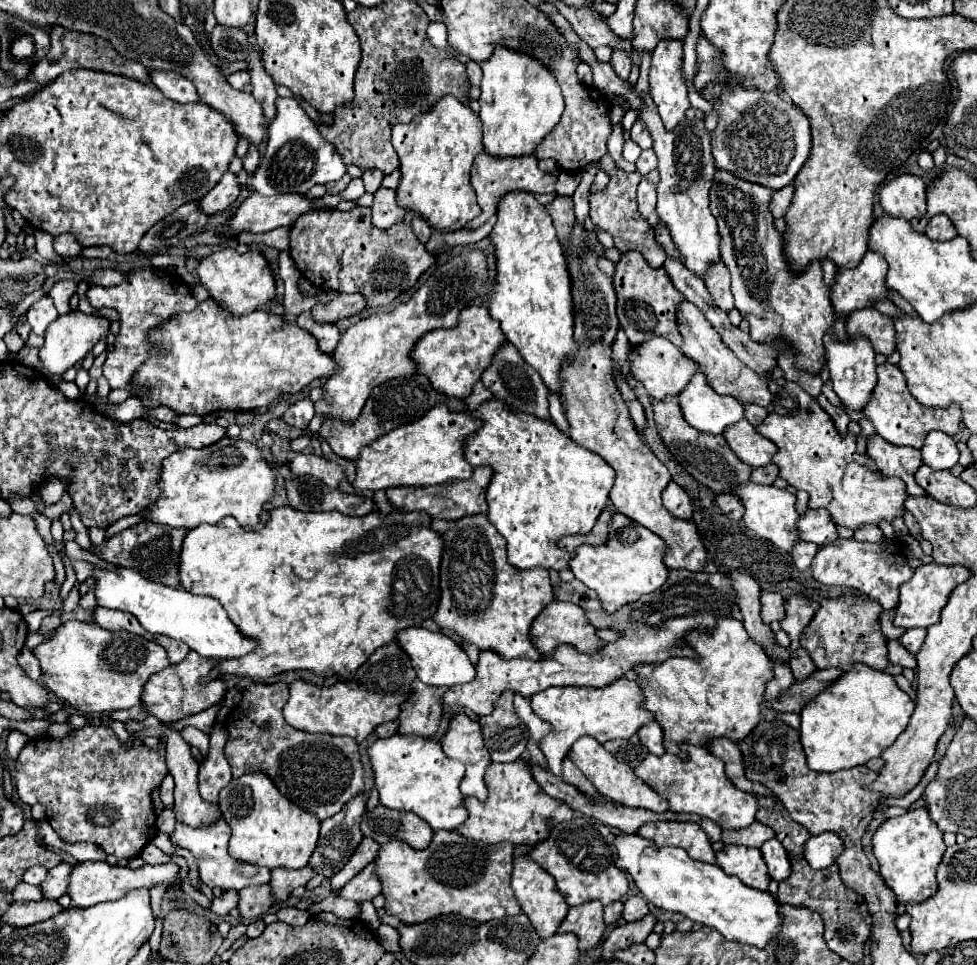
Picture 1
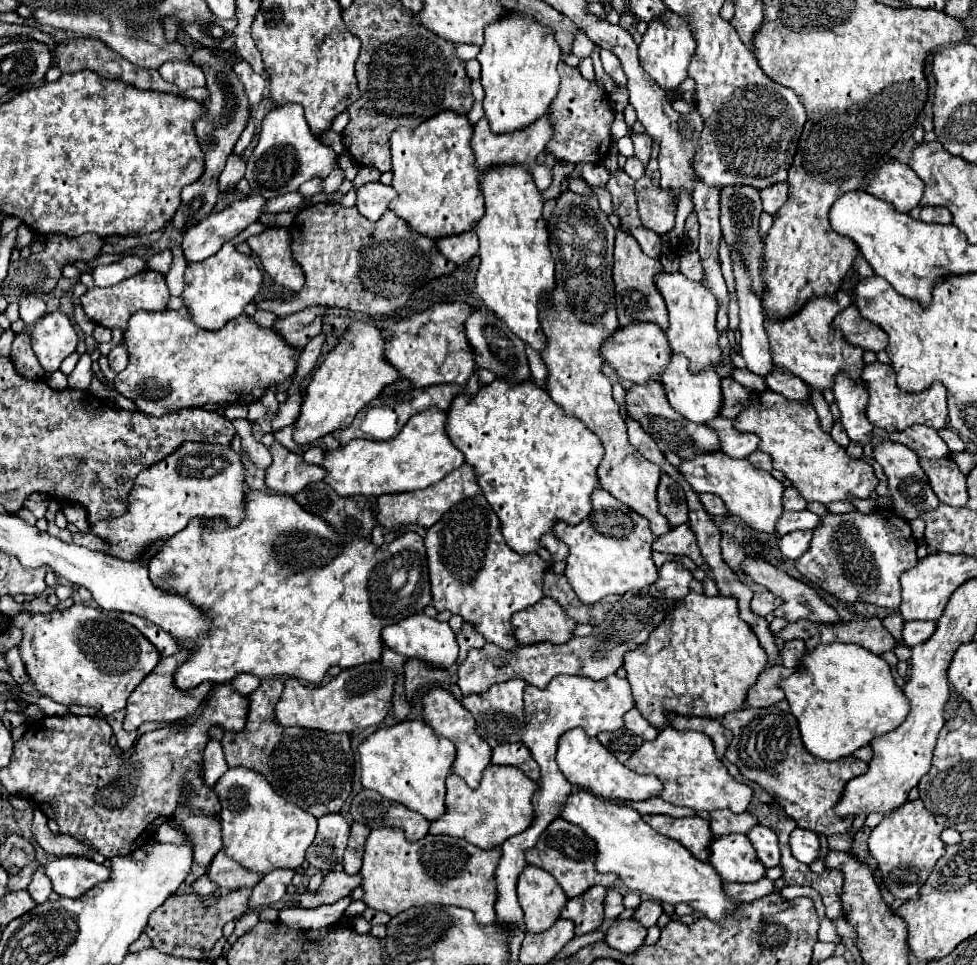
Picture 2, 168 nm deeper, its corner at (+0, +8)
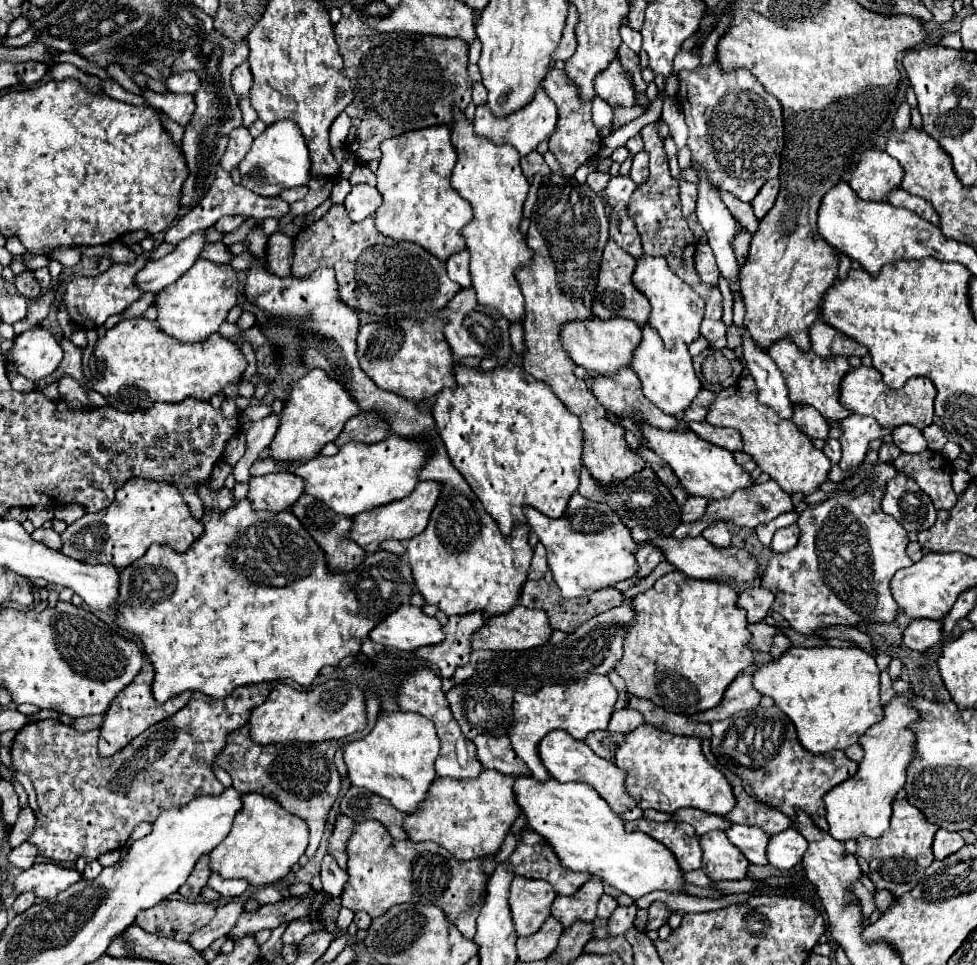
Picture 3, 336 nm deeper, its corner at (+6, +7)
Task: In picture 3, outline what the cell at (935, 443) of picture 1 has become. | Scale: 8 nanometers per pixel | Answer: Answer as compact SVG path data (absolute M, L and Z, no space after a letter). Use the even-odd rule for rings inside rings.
M901 425L891 431L893 443L903 451L903 453L921 453L927 449L927 443L923 439L923 433L913 427L913 425Z

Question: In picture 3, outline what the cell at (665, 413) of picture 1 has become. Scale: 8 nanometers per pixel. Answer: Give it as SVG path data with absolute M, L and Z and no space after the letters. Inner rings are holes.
M621 367L617 375L593 375L591 393L597 397L597 401L607 407L613 413L623 413L631 417L633 411L641 415L643 421L651 423L659 429L675 429L679 419L665 415L659 407L653 407L649 399L641 393L639 377L631 367Z

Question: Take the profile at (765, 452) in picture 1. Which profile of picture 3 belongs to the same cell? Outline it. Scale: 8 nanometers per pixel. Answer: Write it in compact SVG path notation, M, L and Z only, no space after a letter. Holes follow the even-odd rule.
M701 421L701 423L689 423L689 429L693 433L697 433L701 439L717 445L717 447L723 447L731 453L735 451L741 451L743 449L743 441L739 437L739 433L735 429L729 429L729 427L713 427L709 425L707 421Z

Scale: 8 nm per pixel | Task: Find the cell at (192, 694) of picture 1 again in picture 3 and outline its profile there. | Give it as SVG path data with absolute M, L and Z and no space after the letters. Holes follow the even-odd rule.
M143 663L139 675L113 699L113 703L109 705L109 711L105 711L105 719L99 727L99 753L101 757L111 757L117 751L121 751L133 737L137 737L139 733L143 733L145 729L149 729L151 725L159 723L161 719L167 719L169 715L175 715L181 707L187 705L191 693L181 693L175 695L173 699L157 705L157 701L151 695L151 681L153 681L153 667L151 663Z

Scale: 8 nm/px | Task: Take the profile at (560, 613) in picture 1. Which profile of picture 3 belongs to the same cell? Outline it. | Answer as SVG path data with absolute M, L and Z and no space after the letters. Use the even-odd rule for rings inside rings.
M515 605L509 613L497 615L489 619L479 631L473 633L471 649L487 649L487 651L527 651L533 647L541 647L549 641L553 629L549 627L549 619L545 617L545 611L533 611L523 605Z

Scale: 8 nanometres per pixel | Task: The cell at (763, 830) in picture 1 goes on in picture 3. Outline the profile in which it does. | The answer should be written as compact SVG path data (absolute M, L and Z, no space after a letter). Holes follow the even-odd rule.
M681 809L681 811L675 811L673 813L673 819L675 821L683 821L683 823L689 823L697 835L703 835L707 831L713 831L713 829L721 829L725 831L731 823L725 821L723 817L719 815L711 815L711 813L703 813L703 811L697 811L697 809Z

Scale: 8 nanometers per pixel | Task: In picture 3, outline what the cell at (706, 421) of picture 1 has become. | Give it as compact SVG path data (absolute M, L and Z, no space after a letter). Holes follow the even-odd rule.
M649 323L641 325L641 343L637 345L637 351L633 351L631 369L639 375L645 397L667 415L681 415L701 391L701 383L693 371L687 345L679 339L677 343L673 343L673 347L665 347L661 337L657 335L657 331L653 331L653 327L649 327Z

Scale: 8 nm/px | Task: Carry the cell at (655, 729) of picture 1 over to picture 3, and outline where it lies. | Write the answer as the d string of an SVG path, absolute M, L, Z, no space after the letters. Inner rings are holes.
M621 709L621 711L615 711L615 713L611 715L611 721L609 721L607 731L627 735L629 731L635 731L641 723L643 723L641 713L631 711L631 709Z

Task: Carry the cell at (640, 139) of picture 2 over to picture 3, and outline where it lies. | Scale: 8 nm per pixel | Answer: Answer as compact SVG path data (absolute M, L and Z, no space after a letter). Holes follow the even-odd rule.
M645 151L637 153L633 157L633 167L631 167L631 175L629 175L637 185L645 183L645 179L649 177L649 155L645 155Z

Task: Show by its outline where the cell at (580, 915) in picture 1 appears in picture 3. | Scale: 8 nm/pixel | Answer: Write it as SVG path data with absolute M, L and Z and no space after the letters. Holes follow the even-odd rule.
M591 877L577 893L571 897L555 897L551 915L563 923L563 927L573 925L575 921L593 921L597 917L597 901L603 895L603 883L597 877Z

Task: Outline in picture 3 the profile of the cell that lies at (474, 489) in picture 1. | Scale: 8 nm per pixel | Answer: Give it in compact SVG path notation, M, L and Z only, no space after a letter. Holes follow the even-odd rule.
M421 481L409 497L405 497L397 503L389 503L389 507L377 507L377 511L365 511L365 515L355 515L353 527L351 527L351 533L347 533L347 539L355 541L363 551L367 551L371 555L387 539L407 541L407 539L421 535L427 527L435 501L439 499L439 491L441 491L441 485L437 485L435 481Z

